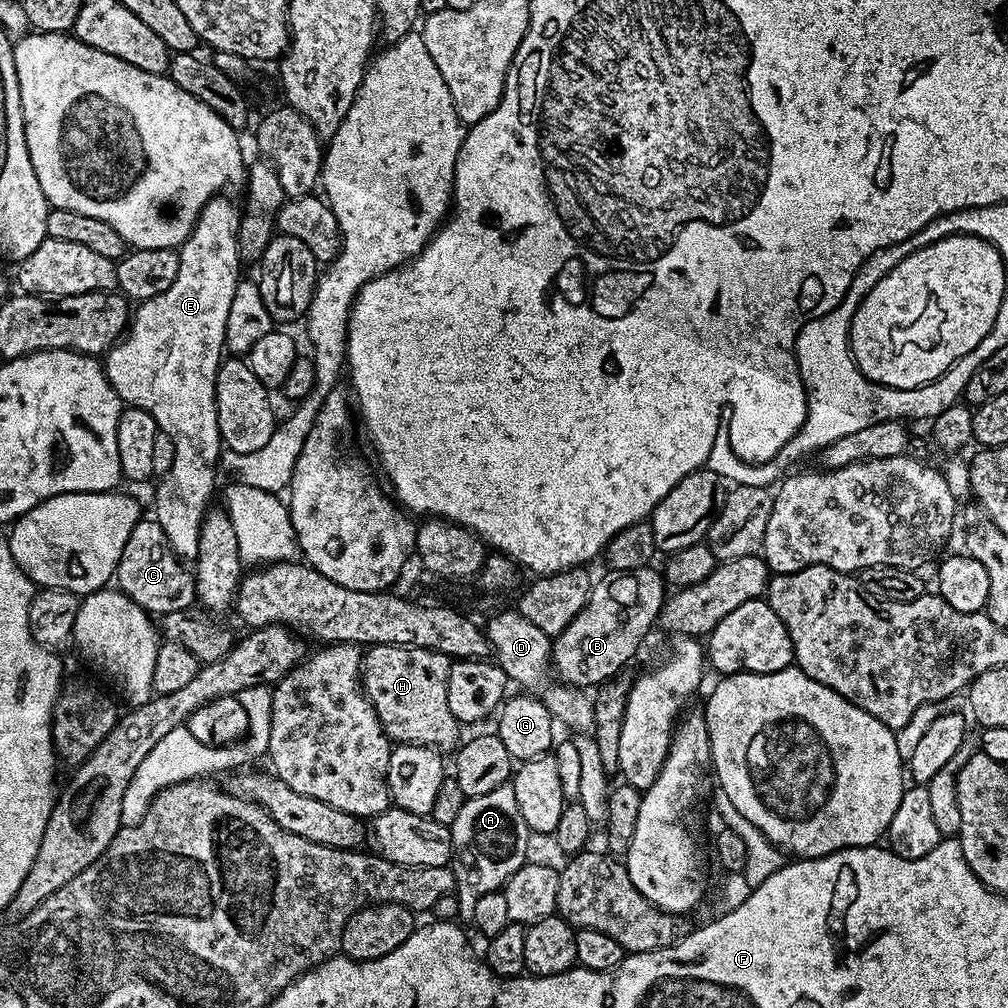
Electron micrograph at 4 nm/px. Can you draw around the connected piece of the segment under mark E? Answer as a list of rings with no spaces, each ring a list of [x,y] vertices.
[[[221,194],[213,196],[210,202],[206,202],[206,206],[200,211],[200,216],[196,219],[196,225],[192,227],[192,233],[185,238],[184,243],[178,249],[180,254],[178,278],[174,278],[174,283],[170,286],[170,290],[166,290],[166,294],[158,294],[158,298],[150,298],[135,305],[134,311],[130,316],[130,323],[122,339],[108,349],[102,360],[104,372],[108,375],[108,380],[114,386],[114,390],[120,396],[121,401],[133,408],[146,410],[146,414],[150,414],[150,418],[154,418],[157,429],[165,432],[170,438],[170,442],[174,442],[174,462],[170,465],[168,473],[159,477],[157,483],[160,485],[156,488],[154,519],[158,522],[158,526],[162,526],[162,534],[166,534],[166,538],[170,542],[172,549],[175,550],[176,555],[185,562],[192,562],[196,559],[198,538],[202,530],[204,515],[207,514],[210,505],[213,503],[212,491],[216,488],[216,476],[218,477],[218,465],[222,453],[222,441],[218,430],[218,410],[216,409],[216,375],[220,373],[222,357],[225,355],[223,352],[226,352],[224,339],[226,338],[226,322],[230,318],[230,302],[234,302],[234,290],[242,278],[242,272],[240,272],[242,261],[238,254],[238,230],[240,229],[242,212],[238,207],[237,201],[235,204],[234,201],[227,200],[226,197],[227,195]]]

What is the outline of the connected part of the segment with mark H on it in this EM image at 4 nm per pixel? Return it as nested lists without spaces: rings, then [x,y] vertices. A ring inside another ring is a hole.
[[[374,644],[363,653],[364,693],[374,706],[389,740],[396,744],[425,744],[437,750],[457,747],[462,728],[454,714],[450,714],[450,702],[446,702],[452,666],[449,657],[434,650],[407,648],[401,644]]]

